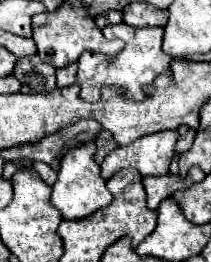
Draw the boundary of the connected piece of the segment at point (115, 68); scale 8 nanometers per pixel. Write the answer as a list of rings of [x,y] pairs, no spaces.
[[[122,22],[116,26],[106,26],[102,30],[102,34],[108,40],[120,38],[126,44],[114,62],[110,62],[102,54],[92,54],[92,52],[82,54],[82,58],[78,60],[80,96],[86,102],[96,102],[96,100],[100,100],[100,90],[104,86],[114,86],[114,88],[124,88],[124,94],[132,100],[148,98],[148,94],[144,92],[144,86],[152,86],[152,82],[160,74],[168,74],[168,70],[170,70],[170,58],[160,48],[162,46],[162,28],[132,28]]]

